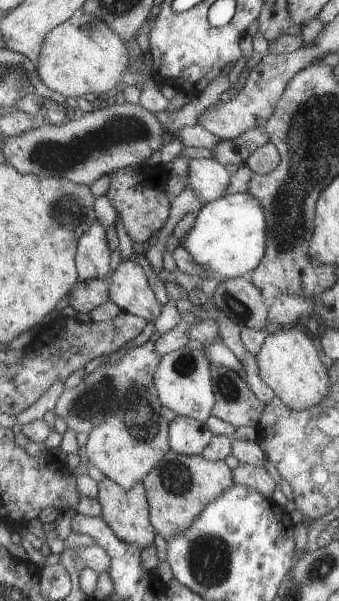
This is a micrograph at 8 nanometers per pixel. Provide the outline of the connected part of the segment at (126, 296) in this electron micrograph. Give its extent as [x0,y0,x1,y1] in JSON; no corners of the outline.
[107,261,163,322]

